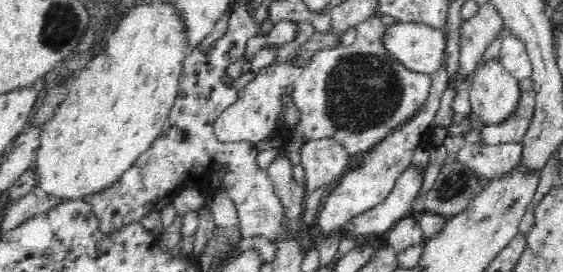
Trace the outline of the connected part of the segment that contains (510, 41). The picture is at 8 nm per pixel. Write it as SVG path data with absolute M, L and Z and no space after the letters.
M504 33L497 59L511 76L518 79L531 78L532 62L526 46L513 33Z

